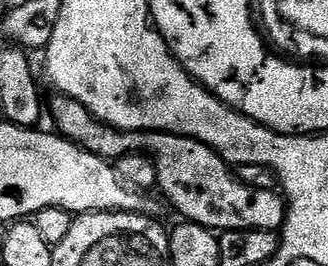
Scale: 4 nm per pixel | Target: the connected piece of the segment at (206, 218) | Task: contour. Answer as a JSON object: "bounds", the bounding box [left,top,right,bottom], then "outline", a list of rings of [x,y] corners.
{"bounds":[47,93,287,233],"outline":[[[57,93],[54,99],[47,103],[47,111],[53,114],[53,123],[56,134],[63,139],[69,139],[75,146],[90,151],[100,159],[116,161],[124,155],[148,155],[149,160],[157,170],[156,190],[181,214],[182,220],[197,223],[200,227],[206,227],[214,233],[227,231],[272,231],[280,232],[285,226],[285,212],[287,204],[277,191],[264,191],[263,189],[251,189],[249,185],[243,185],[236,177],[234,168],[225,162],[224,157],[217,151],[212,151],[206,143],[192,139],[186,135],[172,135],[170,131],[118,131],[114,127],[108,127],[98,121],[83,105],[66,95]]]}

